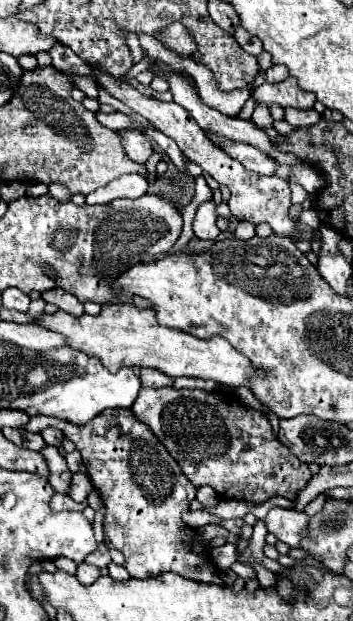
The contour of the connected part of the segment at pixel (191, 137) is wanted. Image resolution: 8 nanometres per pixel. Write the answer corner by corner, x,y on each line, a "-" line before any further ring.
88,64
92,70
94,70
94,76
96,76
96,82
98,86
102,86
110,96
114,96
116,100
124,102
126,106
130,106
134,112
138,112
140,116
144,116
148,122
152,122
160,132
164,132
166,136
170,136
172,140
176,140
176,144
180,146
182,154
198,164
204,172
208,172
218,184
226,186
230,190
230,200
228,200
228,206
230,206
230,212
232,216
236,216
238,220
248,220
248,222
254,222
254,224
260,224
260,222
268,222
274,230
274,234
280,234
280,236
290,236
290,238
296,238
296,220
292,220
288,216
288,206
290,206
290,192
288,192
288,182
282,180
282,178
276,178
276,176
258,176
254,172
248,172
238,160
230,158
226,152
222,152
220,148
216,148
204,134
204,130
194,122
194,118
190,118
190,114
178,106
176,102
160,102
160,100
154,100
154,98
146,98
142,94
138,94
136,88
132,88
130,84
126,82
118,82
114,76
106,74
104,70
98,70
94,64

